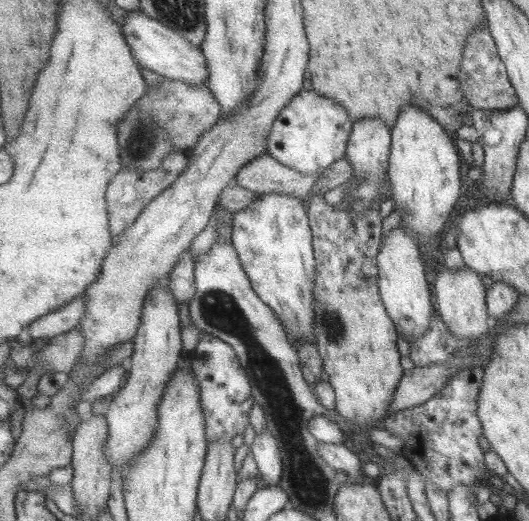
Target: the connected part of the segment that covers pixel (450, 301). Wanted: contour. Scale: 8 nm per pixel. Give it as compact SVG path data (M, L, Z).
M467 266L455 271L441 267L431 278L435 310L453 336L459 340L476 340L488 332L490 316L486 305L487 289L477 273Z

